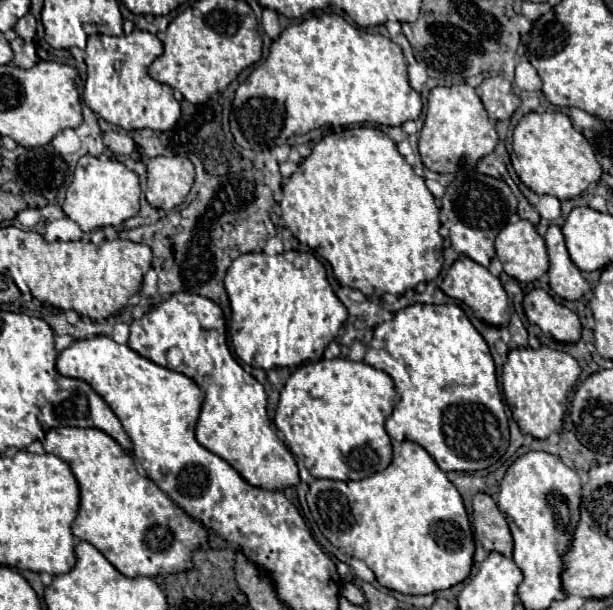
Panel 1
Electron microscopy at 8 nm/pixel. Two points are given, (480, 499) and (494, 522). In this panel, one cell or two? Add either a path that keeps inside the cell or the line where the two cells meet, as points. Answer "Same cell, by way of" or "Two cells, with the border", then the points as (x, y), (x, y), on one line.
Same cell, by way of (486, 511)

